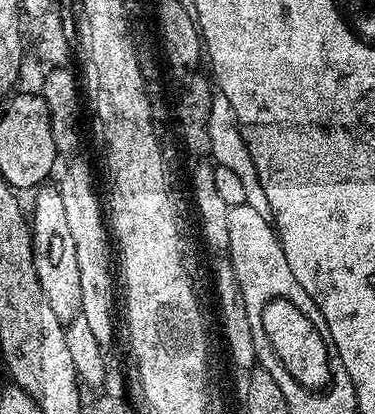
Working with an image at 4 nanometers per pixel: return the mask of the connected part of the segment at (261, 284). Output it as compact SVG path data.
M235 205L227 213L227 229L229 230L228 262L233 264L235 277L239 281L239 289L243 293L243 305L247 311L251 307L259 307L263 303L275 303L279 309L295 309L305 311L301 317L311 325L313 333L325 333L327 327L321 308L311 301L307 289L295 281L295 273L291 273L291 265L287 265L287 257L283 257L283 245L277 239L277 229L273 226L270 216L251 209L251 205Z

